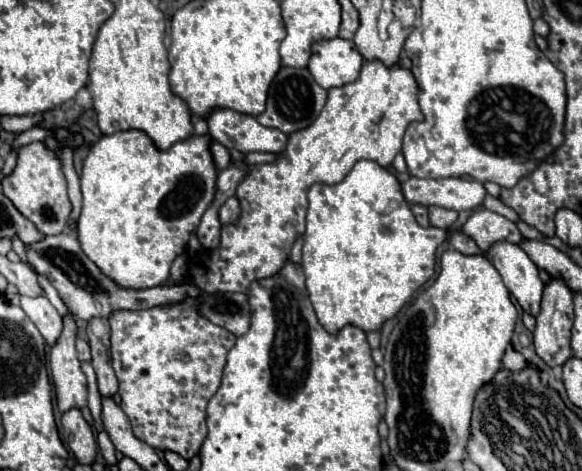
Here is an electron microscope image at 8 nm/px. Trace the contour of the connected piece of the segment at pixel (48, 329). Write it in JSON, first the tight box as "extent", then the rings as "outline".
{"extent":[21,296,63,346],"outline":[[[21,296],[21,308],[27,314],[27,318],[37,326],[37,330],[47,340],[47,344],[53,346],[63,330],[63,320],[57,314],[57,310],[51,306],[51,302],[45,296],[39,298]]]}

